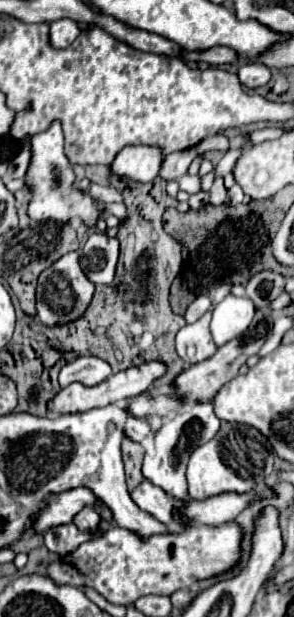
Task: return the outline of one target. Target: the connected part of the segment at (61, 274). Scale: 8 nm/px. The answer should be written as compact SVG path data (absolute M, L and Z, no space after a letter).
M70 251L62 259L58 259L50 269L46 269L36 287L36 307L38 307L38 321L44 323L46 327L56 327L64 323L72 323L84 315L88 309L88 303L92 301L94 295L94 283L88 281L84 271L80 269L78 263L78 253Z

